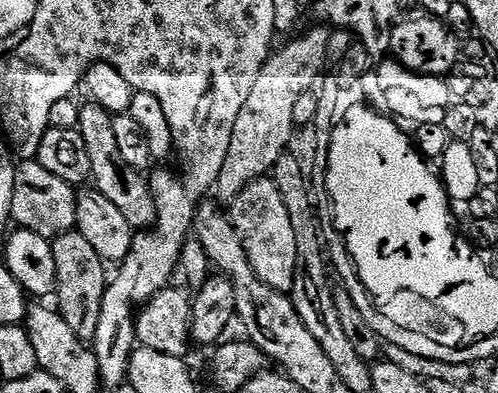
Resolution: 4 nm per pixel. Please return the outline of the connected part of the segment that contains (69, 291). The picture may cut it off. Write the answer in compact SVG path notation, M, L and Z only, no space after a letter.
M76 230L60 233L52 240L52 258L56 261L56 311L75 330L93 330L103 327L101 310L108 283L107 261L96 254L95 248Z

